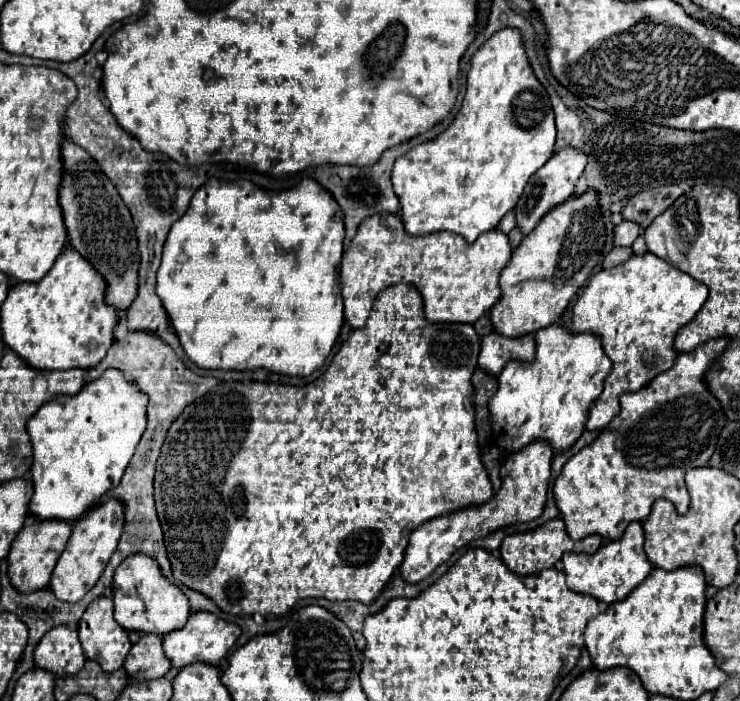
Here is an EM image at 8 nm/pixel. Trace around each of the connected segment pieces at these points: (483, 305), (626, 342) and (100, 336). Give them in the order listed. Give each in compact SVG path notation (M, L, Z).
M375 214L373 218L365 218L341 260L345 320L353 328L365 326L379 292L397 284L397 280L403 280L419 288L429 322L455 320L473 324L499 300L499 274L511 260L511 252L507 234L497 228L481 234L473 244L469 244L453 232L411 236L405 232L403 220L397 214Z
M647 252L633 256L621 266L601 270L591 276L587 288L573 308L573 332L595 332L603 340L605 354L613 362L611 374L599 400L589 410L587 430L605 428L619 412L619 398L625 392L637 392L657 374L675 364L677 330L695 318L709 296L709 288L689 274L673 268L663 258Z
M67 246L51 266L51 270L39 282L19 282L11 286L7 300L1 306L1 330L5 344L15 350L29 366L39 370L67 370L67 368L91 368L109 350L113 342L113 328L117 326L115 306L105 302L107 282L87 262L83 254Z

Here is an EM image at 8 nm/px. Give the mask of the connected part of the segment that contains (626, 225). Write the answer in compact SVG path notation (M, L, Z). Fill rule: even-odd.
M625 220L615 228L615 244L617 246L631 246L635 242L635 238L641 234L641 226L637 222Z

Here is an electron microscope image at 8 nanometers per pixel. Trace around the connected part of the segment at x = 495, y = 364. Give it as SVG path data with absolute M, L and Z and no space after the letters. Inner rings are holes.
M491 332L481 338L479 368L497 376L511 358L525 358L525 360L535 358L535 348L537 348L535 338L531 334L509 338Z

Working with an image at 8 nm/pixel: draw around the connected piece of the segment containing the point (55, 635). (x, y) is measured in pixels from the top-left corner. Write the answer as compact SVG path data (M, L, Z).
M51 628L35 648L35 664L55 676L77 674L85 664L85 652L75 628Z

